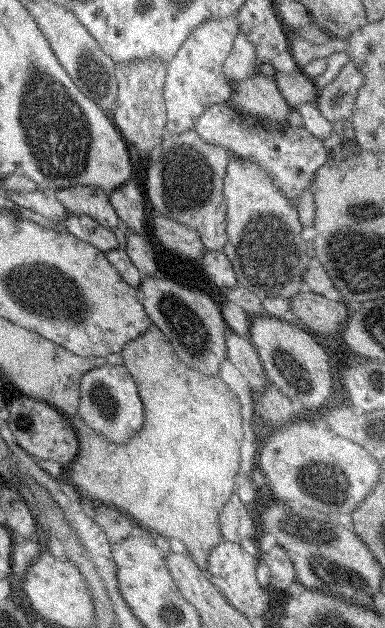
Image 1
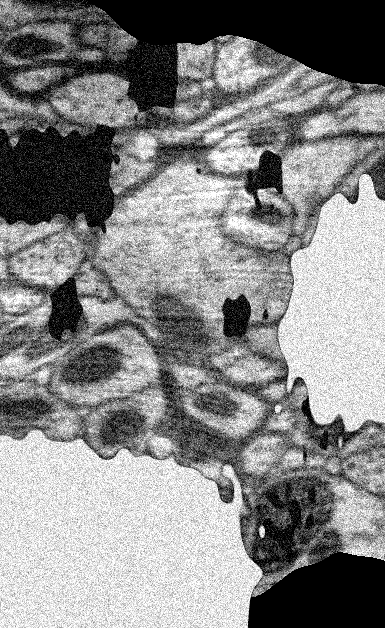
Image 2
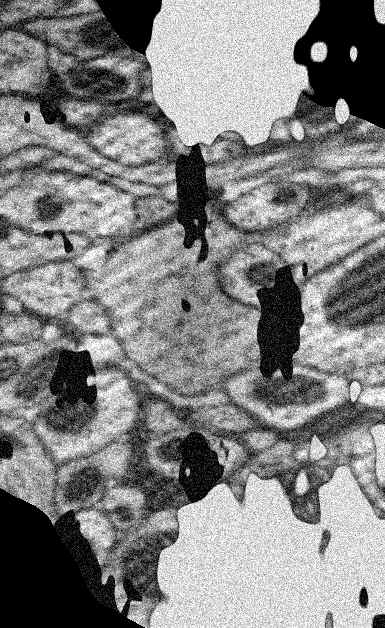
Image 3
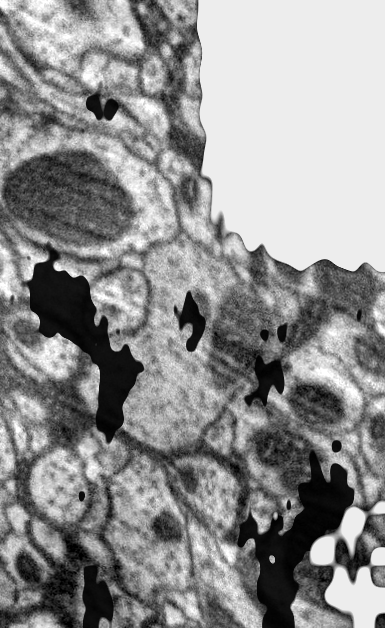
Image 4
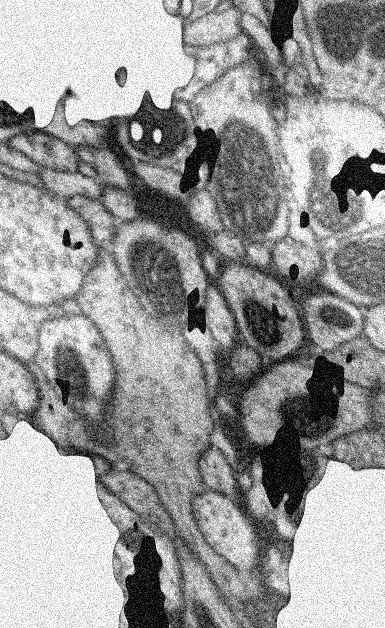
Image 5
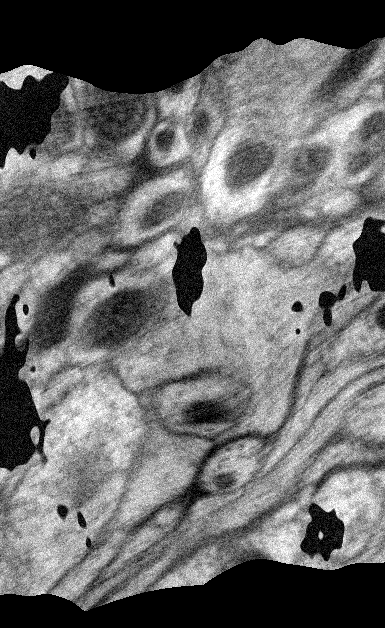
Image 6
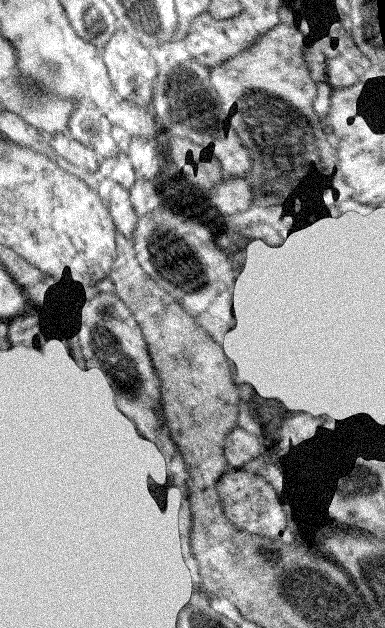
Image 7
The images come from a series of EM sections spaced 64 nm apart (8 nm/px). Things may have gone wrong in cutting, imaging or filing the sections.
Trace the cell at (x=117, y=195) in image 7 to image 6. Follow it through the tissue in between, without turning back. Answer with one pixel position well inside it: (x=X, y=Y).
(x=54, y=390)

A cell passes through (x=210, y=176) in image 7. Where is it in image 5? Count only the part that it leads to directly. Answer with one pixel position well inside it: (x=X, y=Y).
(x=168, y=181)

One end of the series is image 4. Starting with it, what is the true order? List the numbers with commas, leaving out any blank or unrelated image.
4, 2, 3, 1, 6, 5, 7

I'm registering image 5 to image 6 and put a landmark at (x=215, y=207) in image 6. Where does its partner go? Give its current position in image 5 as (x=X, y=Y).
(x=253, y=382)

